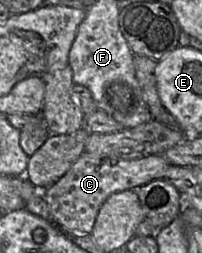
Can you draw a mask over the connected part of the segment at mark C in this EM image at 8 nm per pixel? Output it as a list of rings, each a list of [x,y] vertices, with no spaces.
[[[83,153],[58,181],[42,190],[52,223],[64,233],[91,234],[99,209],[111,194],[137,190],[154,179],[161,179],[169,165],[162,154],[120,159]]]

